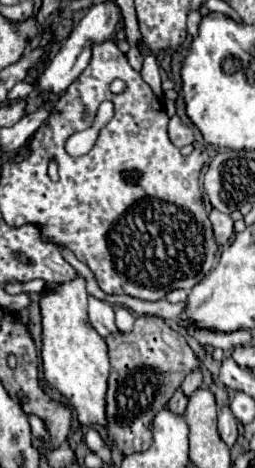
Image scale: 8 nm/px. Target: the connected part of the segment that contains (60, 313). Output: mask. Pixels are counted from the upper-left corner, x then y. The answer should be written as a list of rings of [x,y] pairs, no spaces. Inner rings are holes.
[[[79,275],[67,283],[49,283],[39,299],[41,325],[43,325],[43,373],[45,379],[65,395],[77,409],[81,423],[105,425],[103,397],[107,391],[109,357],[105,341],[91,329],[87,319],[87,291],[85,279]]]

